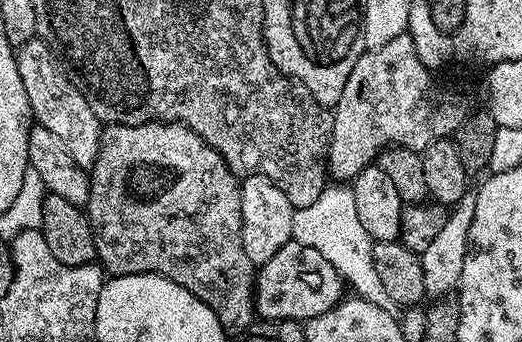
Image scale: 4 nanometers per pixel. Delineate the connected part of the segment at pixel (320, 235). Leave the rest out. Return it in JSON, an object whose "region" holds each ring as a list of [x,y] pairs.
{"region":[[[329,184],[323,189],[322,196],[309,204],[309,208],[296,210],[291,236],[294,241],[309,248],[317,248],[317,252],[321,252],[321,256],[325,256],[325,260],[329,260],[329,264],[337,268],[346,285],[355,289],[352,291],[358,297],[368,298],[370,302],[386,310],[396,309],[397,305],[377,276],[372,250],[373,239],[369,232],[365,232],[361,219],[357,216],[357,200],[353,200],[350,185]]]}

